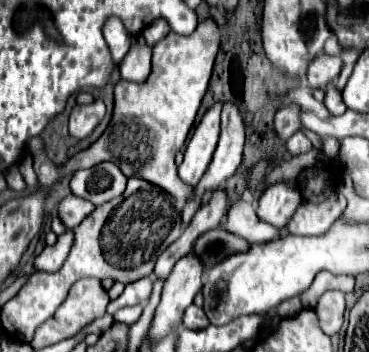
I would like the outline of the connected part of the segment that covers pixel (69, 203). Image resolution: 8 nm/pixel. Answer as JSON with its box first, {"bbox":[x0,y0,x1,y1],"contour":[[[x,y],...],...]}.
{"bbox":[58,194,94,230],"contour":[[[68,194],[68,196],[60,202],[60,206],[58,206],[60,220],[62,220],[62,224],[64,224],[68,230],[76,228],[86,216],[92,214],[92,210],[94,210],[94,206],[92,206],[88,200],[82,200],[82,198],[74,196],[74,194]]]}

